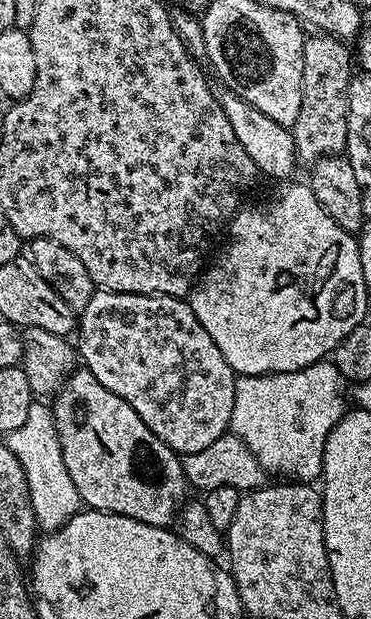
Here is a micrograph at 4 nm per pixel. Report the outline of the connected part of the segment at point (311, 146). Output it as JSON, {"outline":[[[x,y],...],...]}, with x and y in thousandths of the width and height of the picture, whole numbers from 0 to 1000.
{"outline":[[[838,53],[817,66],[811,183],[790,207],[795,249],[809,265],[846,267],[881,250],[911,250],[935,236],[935,152],[951,126],[951,82],[922,63]]]}

